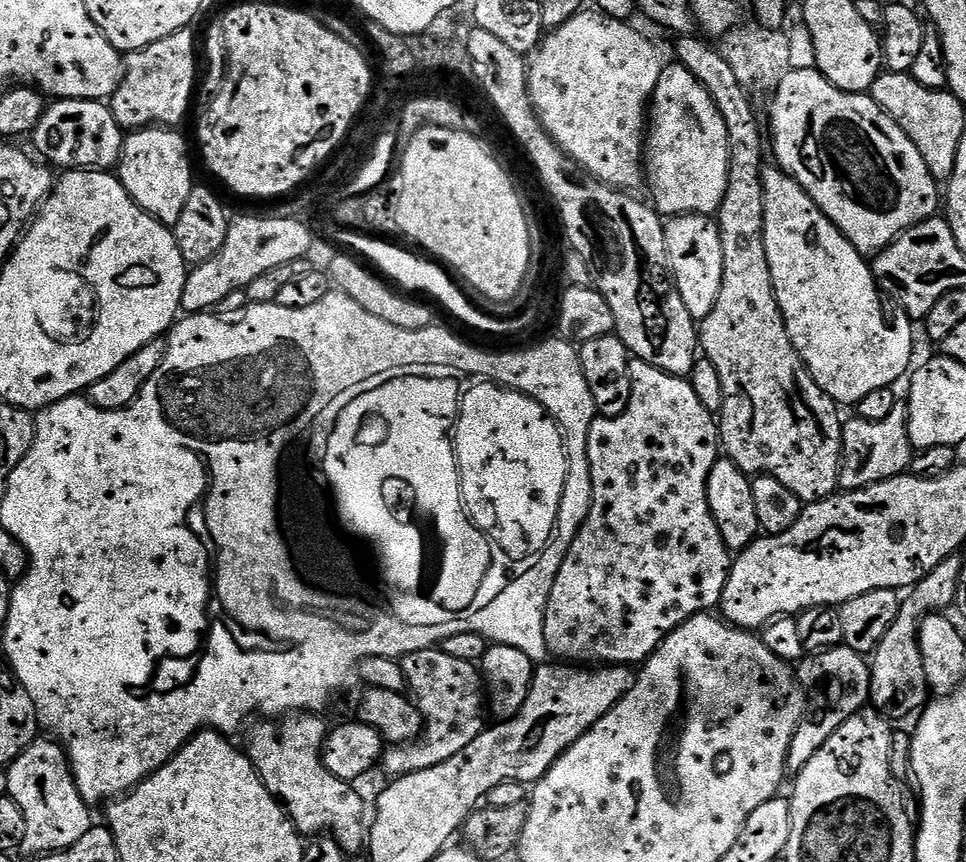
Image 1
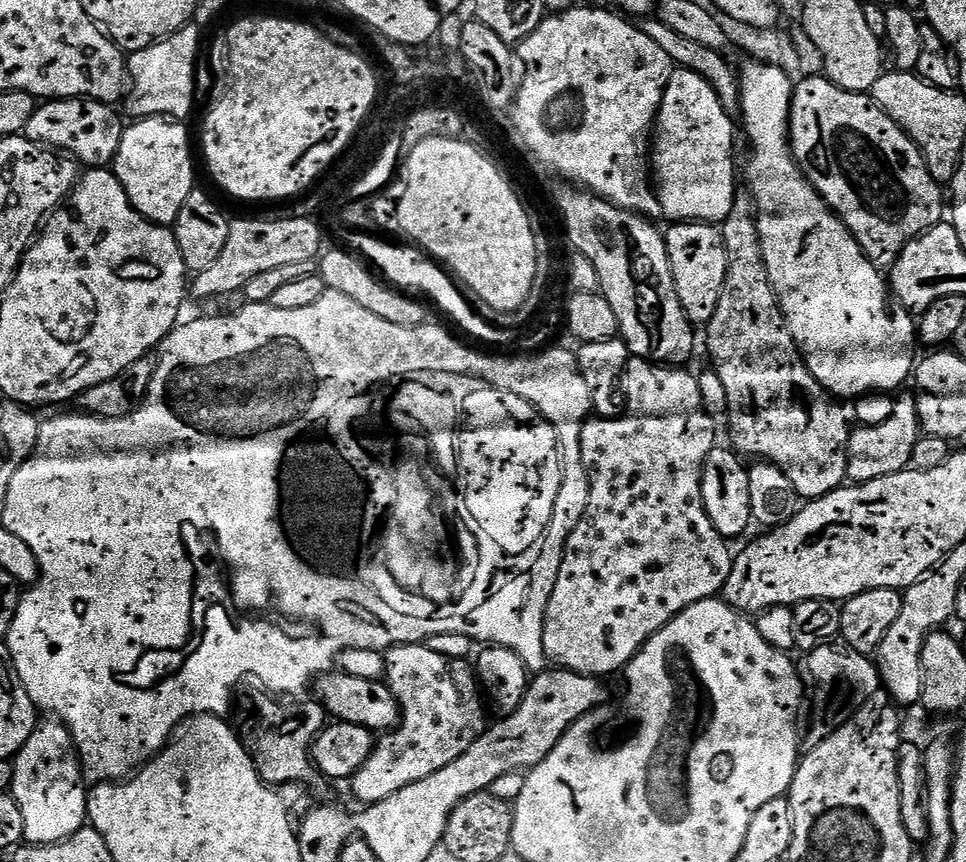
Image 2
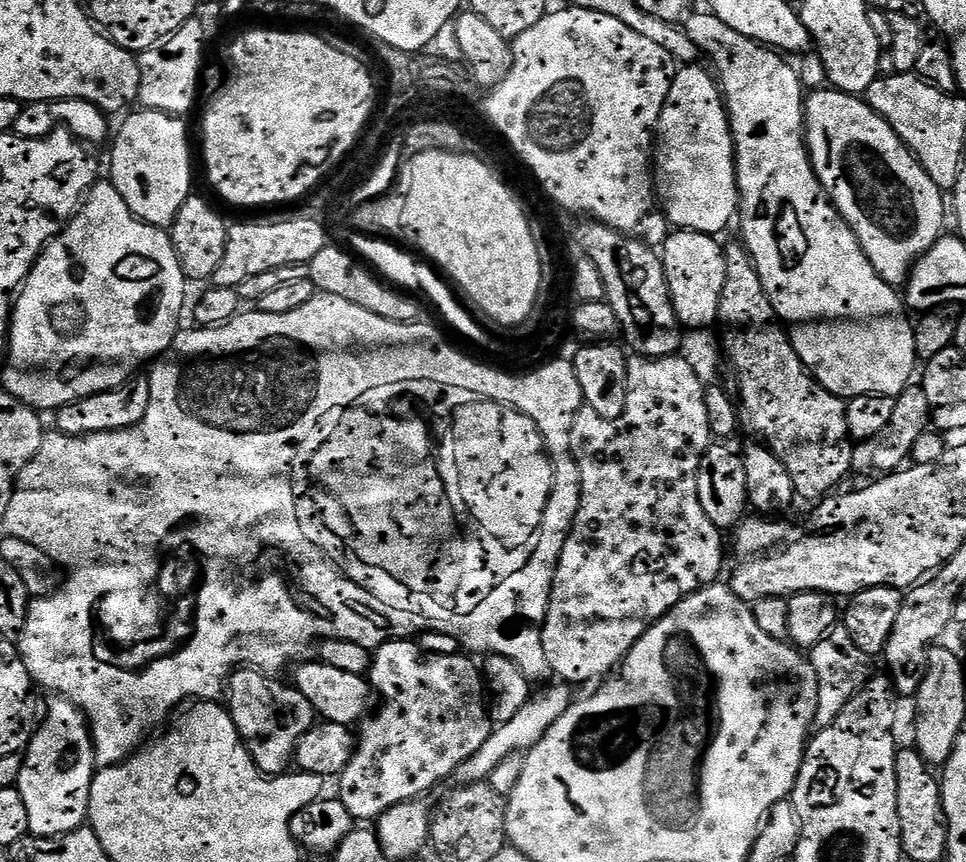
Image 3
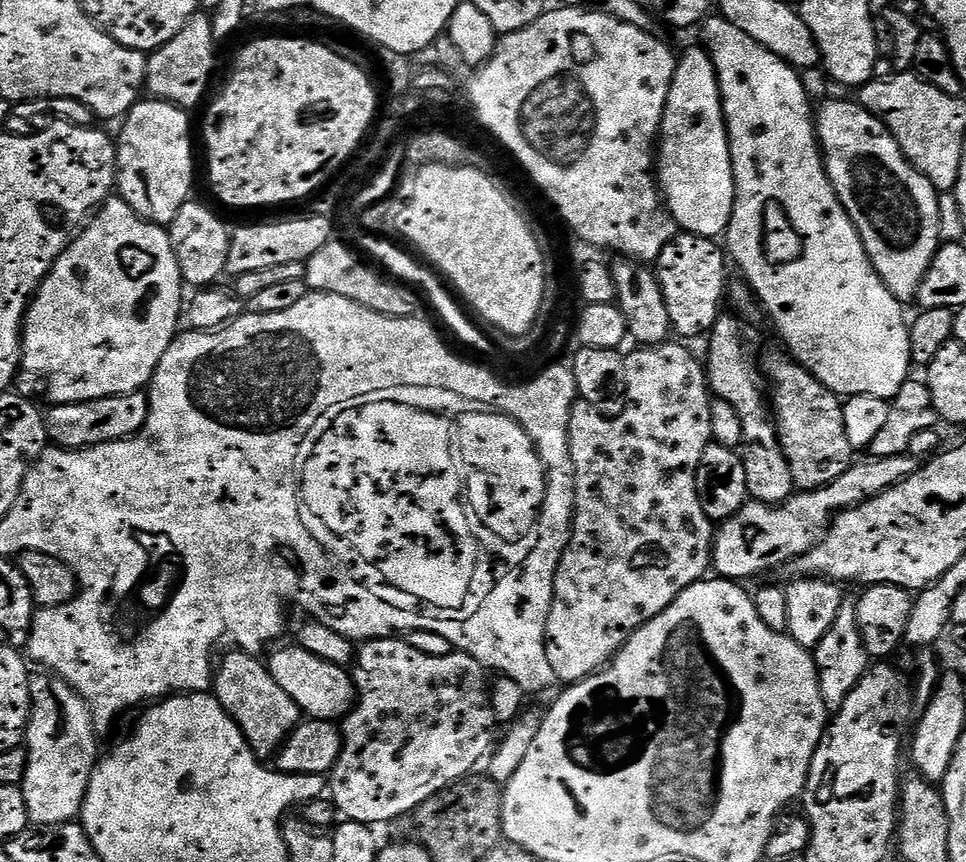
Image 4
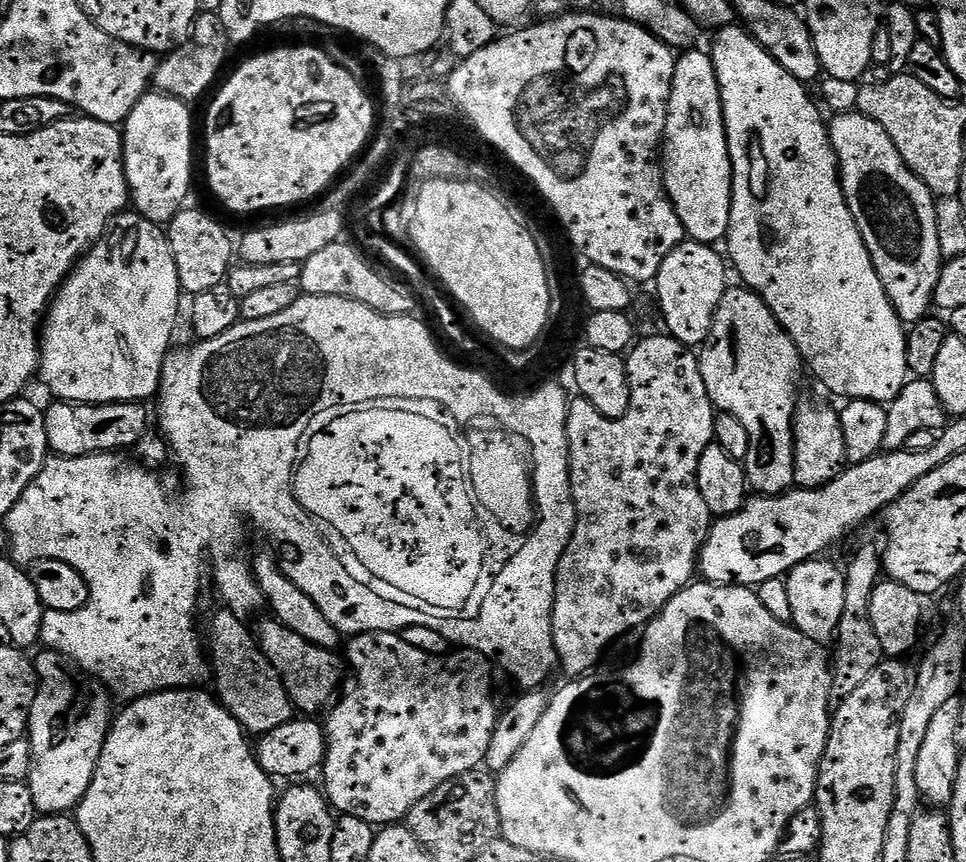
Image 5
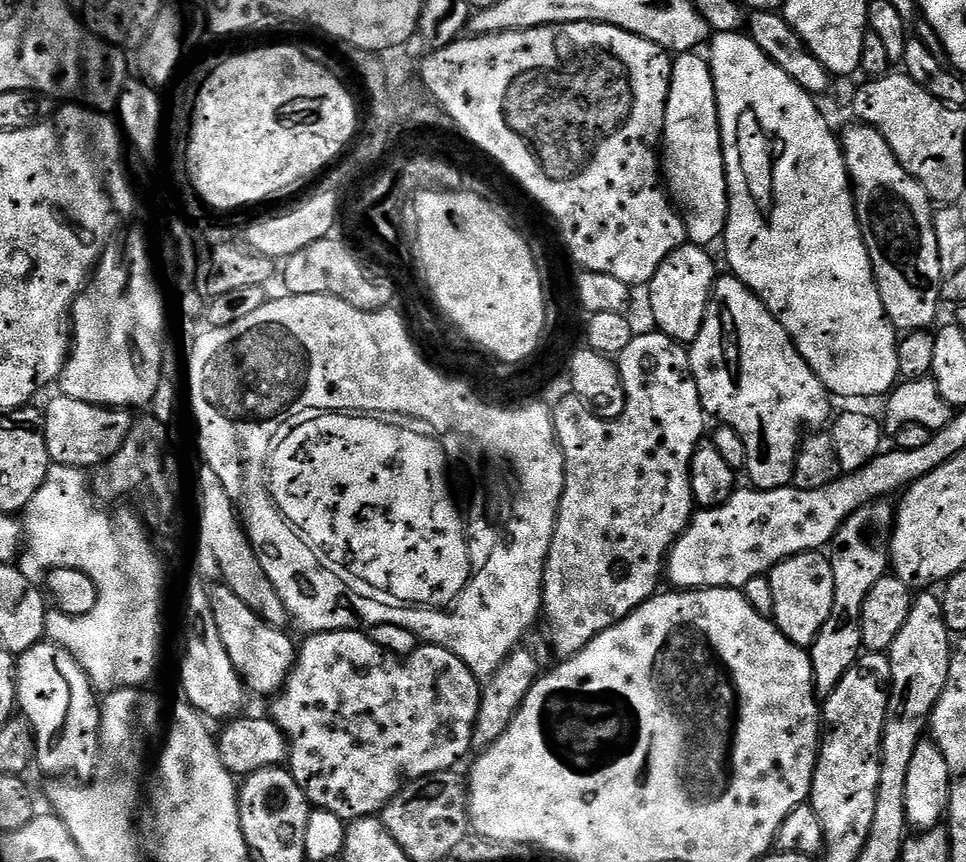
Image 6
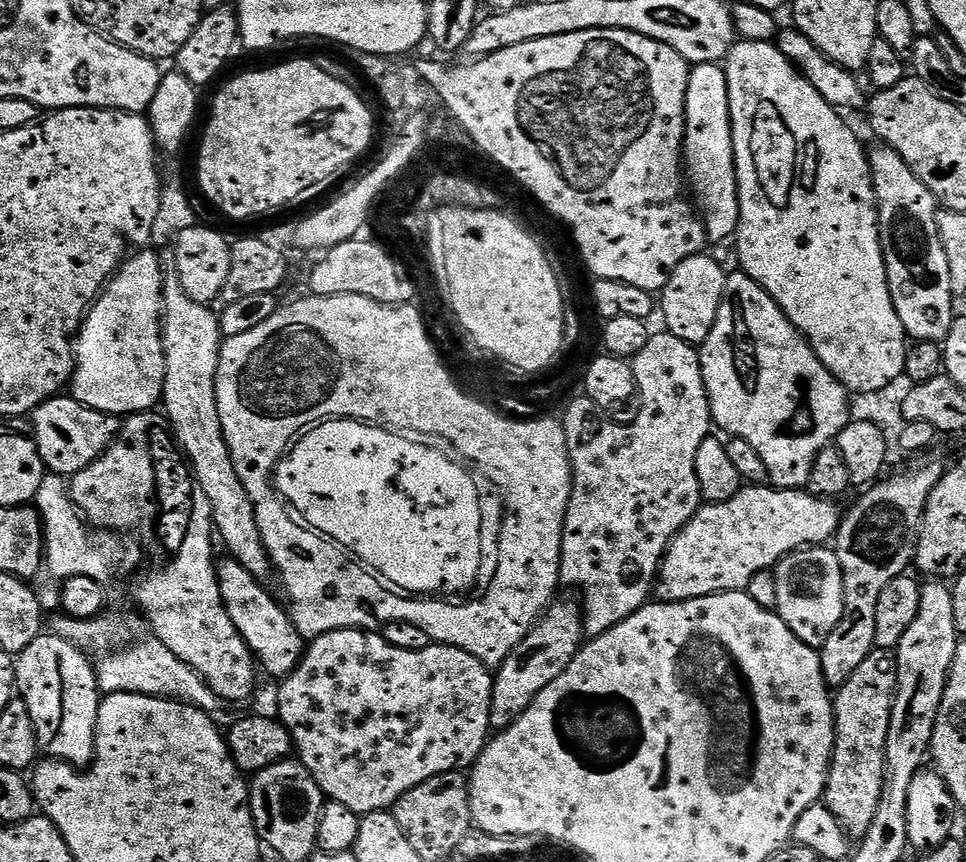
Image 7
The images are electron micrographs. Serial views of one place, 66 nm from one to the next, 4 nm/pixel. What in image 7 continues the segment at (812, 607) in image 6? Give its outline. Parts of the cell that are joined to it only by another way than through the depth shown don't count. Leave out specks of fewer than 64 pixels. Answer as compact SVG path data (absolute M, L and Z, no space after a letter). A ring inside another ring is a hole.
M826 546L802 548L780 560L774 571L779 616L806 645L822 648L844 609L844 579L835 551Z

